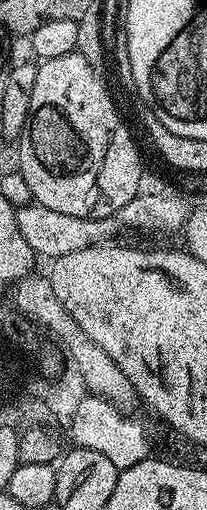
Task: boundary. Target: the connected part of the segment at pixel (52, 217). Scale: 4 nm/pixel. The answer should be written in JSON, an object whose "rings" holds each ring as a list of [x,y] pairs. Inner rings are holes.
{"rings":[[[141,192],[125,208],[109,218],[68,216],[38,204],[18,207],[16,214],[18,228],[21,229],[22,236],[28,241],[35,254],[41,258],[45,256],[47,260],[54,260],[72,252],[79,252],[82,248],[102,245],[114,239],[111,237],[116,234],[119,222],[123,227],[139,232],[173,232],[186,223],[190,211],[190,204],[188,205],[185,199],[175,194]]]}

